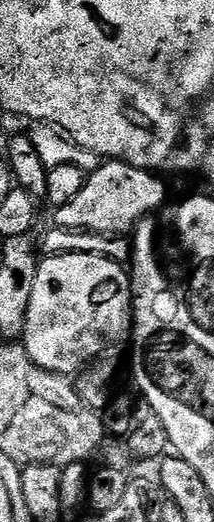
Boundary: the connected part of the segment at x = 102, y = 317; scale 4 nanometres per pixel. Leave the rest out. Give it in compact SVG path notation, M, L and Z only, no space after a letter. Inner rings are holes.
M96 254L48 256L39 263L24 333L26 349L36 366L69 377L97 361L94 359L105 348L131 339L132 284L129 279L114 280L114 271L113 260Z

